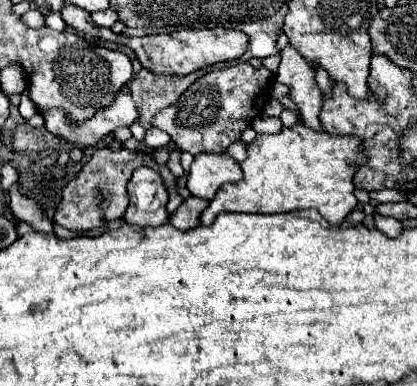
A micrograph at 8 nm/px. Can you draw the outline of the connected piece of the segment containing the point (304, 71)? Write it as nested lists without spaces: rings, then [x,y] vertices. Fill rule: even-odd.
[[[294,49],[282,51],[282,61],[276,71],[276,81],[290,87],[290,99],[298,105],[302,123],[314,131],[322,131],[318,113],[322,107],[322,91],[314,81],[312,65]]]

